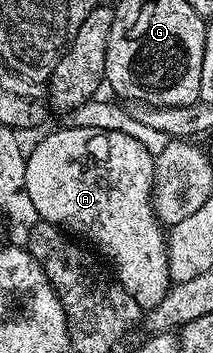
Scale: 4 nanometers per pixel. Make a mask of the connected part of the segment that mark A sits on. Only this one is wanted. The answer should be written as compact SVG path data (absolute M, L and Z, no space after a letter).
M68 128L47 134L33 150L28 150L25 158L26 191L35 203L42 222L56 225L58 229L70 234L78 233L73 234L78 238L86 237L81 239L88 242L102 258L109 257L108 264L112 272L135 299L137 306L142 311L152 311L171 287L167 233L153 204L154 154L149 153L139 139L126 133L106 129Z

